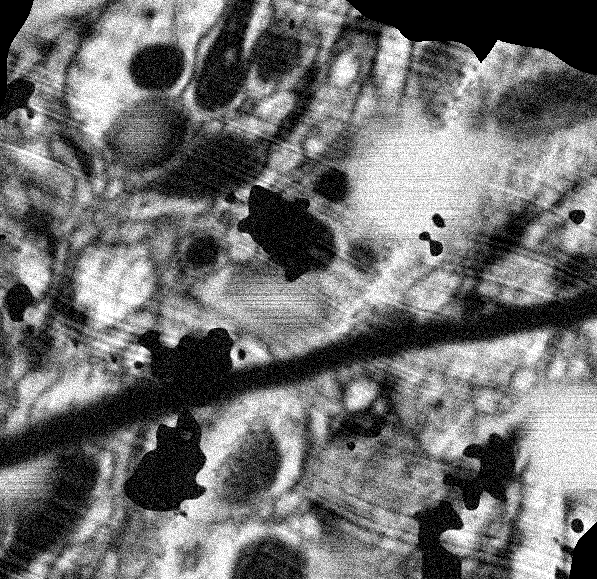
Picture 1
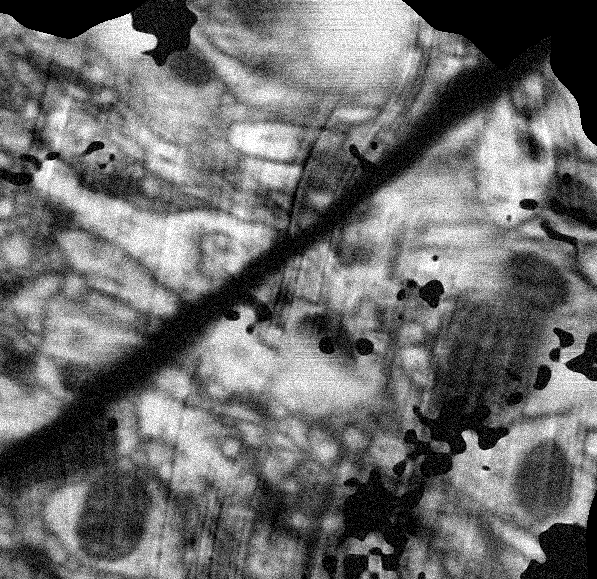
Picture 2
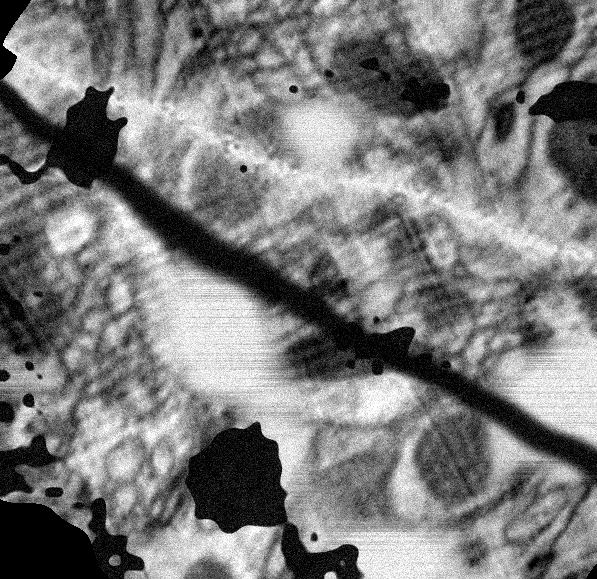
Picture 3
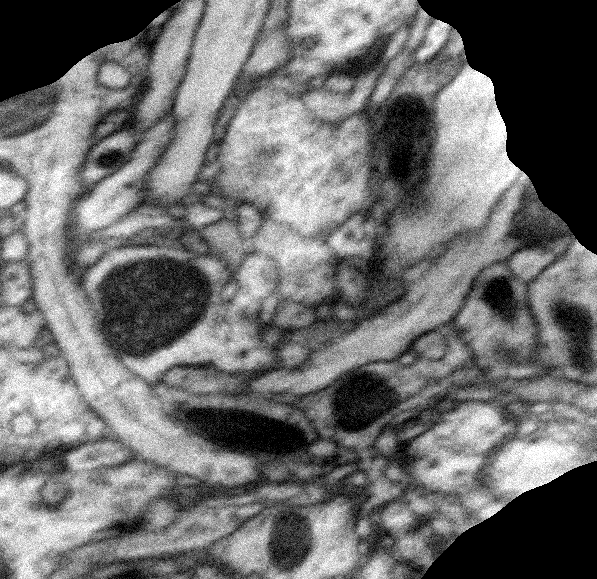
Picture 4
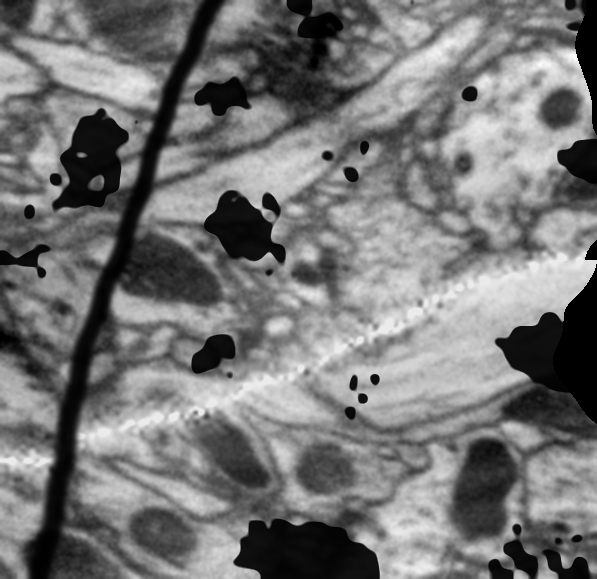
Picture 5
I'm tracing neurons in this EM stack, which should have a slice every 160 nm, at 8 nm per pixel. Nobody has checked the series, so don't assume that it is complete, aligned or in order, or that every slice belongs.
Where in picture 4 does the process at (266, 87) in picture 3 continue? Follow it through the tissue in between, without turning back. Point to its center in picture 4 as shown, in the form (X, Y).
(333, 108)

